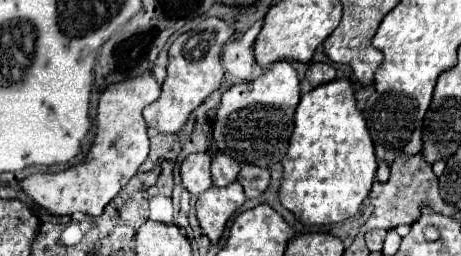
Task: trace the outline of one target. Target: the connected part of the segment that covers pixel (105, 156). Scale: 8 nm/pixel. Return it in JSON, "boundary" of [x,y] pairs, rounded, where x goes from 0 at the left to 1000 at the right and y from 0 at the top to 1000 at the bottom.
{"boundary":[[[328,281],[241,328],[215,383],[210,523],[180,633],[124,680],[72,680],[46,711],[50,742],[111,836],[141,844],[180,828],[193,844],[215,844],[223,813],[254,766],[254,750],[293,688],[323,602],[319,484],[306,438],[319,406],[336,398],[345,367],[349,328],[332,305]]]}

